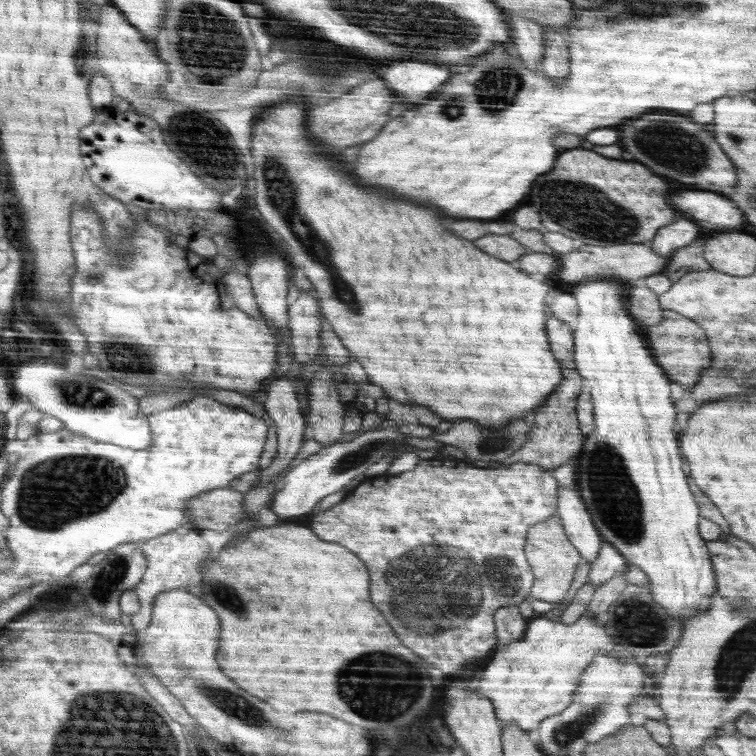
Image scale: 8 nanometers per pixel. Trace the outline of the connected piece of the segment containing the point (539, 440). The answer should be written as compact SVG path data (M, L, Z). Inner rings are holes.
M560 388L556 392L552 392L546 402L538 408L535 422L530 429L530 435L526 437L522 447L506 460L502 462L481 461L468 456L462 458L462 460L469 465L480 468L500 468L500 466L504 468L504 466L510 466L514 462L526 462L526 464L538 464L544 470L551 470L552 466L570 462L570 458L577 456L578 450L582 446L582 436L576 436L576 434L580 434L579 420L576 420L576 398L578 398L578 394L582 394L580 390L582 388Z

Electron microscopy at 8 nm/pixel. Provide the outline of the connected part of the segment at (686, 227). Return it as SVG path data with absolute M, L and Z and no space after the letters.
M680 216L676 222L660 228L655 239L648 246L654 254L671 257L676 250L686 247L691 241L698 238L699 234L700 228L694 220Z

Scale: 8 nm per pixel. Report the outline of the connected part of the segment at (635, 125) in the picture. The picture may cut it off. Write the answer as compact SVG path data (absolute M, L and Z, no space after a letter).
M646 114L636 120L628 120L618 128L622 150L630 152L643 166L672 182L690 184L694 189L704 188L715 193L736 185L736 170L731 158L720 148L713 132L704 130L704 124L690 122L684 116L674 114Z

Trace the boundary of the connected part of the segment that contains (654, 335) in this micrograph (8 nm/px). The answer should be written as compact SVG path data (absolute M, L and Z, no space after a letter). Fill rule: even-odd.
M672 309L663 310L662 321L657 325L645 326L645 332L648 336L648 348L652 348L652 356L656 356L656 361L671 377L672 383L681 385L684 390L693 388L699 382L702 372L712 366L712 351L704 328L698 321Z

